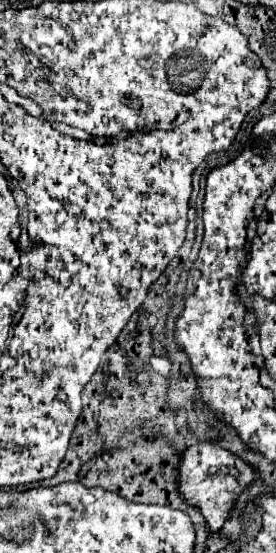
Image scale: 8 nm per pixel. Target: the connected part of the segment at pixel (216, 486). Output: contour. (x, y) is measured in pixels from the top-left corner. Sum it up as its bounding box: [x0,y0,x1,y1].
[178,442,258,532]

